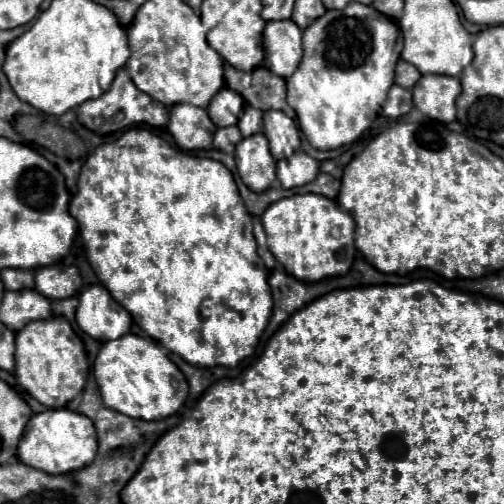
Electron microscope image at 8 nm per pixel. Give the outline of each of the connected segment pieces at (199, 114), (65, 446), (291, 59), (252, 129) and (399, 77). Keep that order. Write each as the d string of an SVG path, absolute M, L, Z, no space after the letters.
M175 104L167 130L181 150L203 150L211 148L217 126L213 126L207 110L191 104Z
M69 408L45 410L41 414L33 414L29 426L25 426L25 434L21 436L17 456L23 464L43 470L47 474L67 474L81 470L93 462L97 454L97 434L93 422Z
M293 20L267 22L263 32L263 48L265 48L263 60L265 66L273 74L289 78L303 58L299 26Z
M245 106L243 114L241 114L239 122L237 122L241 134L243 136L251 136L251 134L261 132L261 118L263 118L263 112L261 110L257 110L253 106Z
M399 60L397 72L395 72L395 84L403 86L403 88L413 88L419 78L421 78L421 74L419 74L419 70L415 66L411 66L405 60Z

